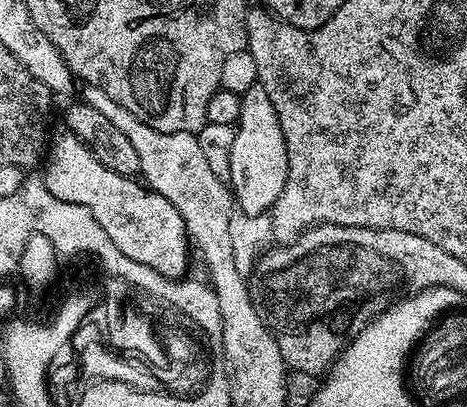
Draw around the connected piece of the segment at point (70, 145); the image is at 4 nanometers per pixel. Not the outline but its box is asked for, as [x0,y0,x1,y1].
[44,133,188,280]

